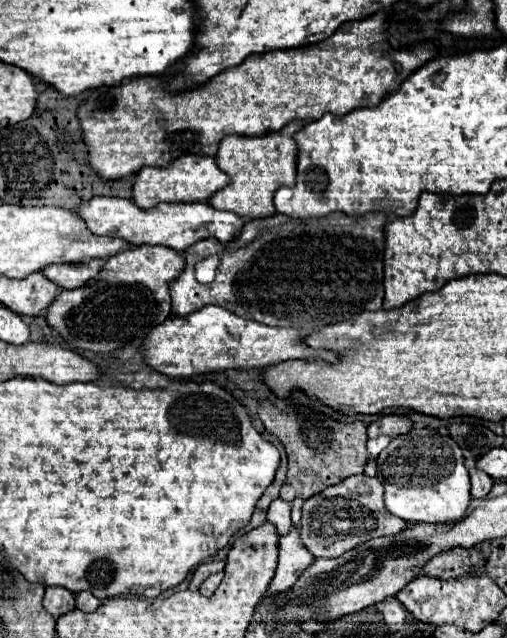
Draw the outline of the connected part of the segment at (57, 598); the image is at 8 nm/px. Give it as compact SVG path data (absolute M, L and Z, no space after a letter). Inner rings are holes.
M47 586L43 606L47 612L51 612L55 618L75 610L75 596L67 588L61 586Z

